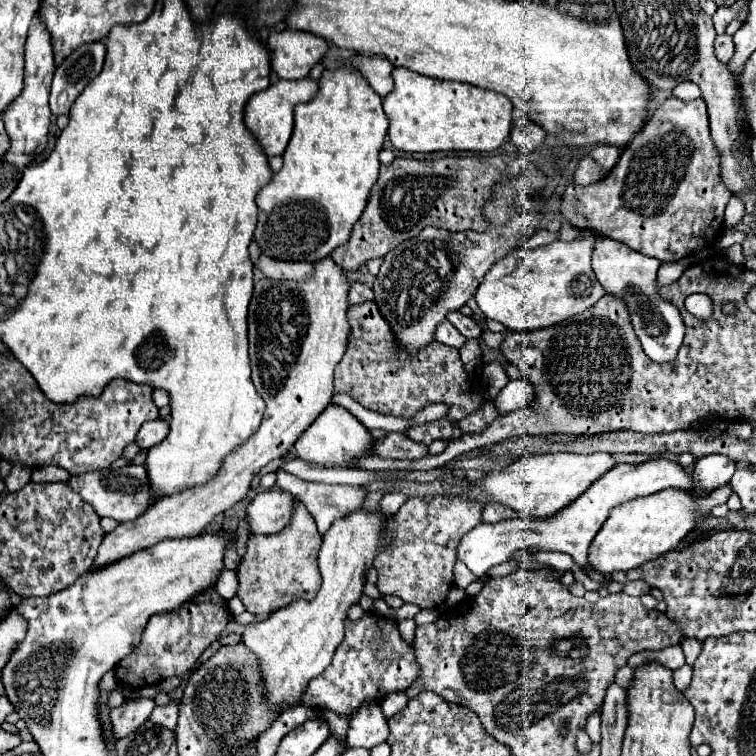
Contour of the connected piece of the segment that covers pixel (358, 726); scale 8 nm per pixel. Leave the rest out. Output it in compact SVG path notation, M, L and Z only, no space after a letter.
M364 704L360 706L360 710L352 714L346 742L348 746L360 746L370 750L386 742L388 734L390 734L388 720L384 718L380 704Z

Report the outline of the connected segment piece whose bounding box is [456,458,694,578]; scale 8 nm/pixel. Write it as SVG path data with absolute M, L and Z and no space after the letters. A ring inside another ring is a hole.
M654 458L642 464L618 464L616 468L610 470L610 474L604 474L600 482L594 482L568 510L562 510L562 514L552 516L550 520L522 520L522 518L512 518L512 520L502 520L496 524L478 524L474 530L462 536L456 558L462 560L474 574L476 578L484 578L486 570L506 562L514 550L524 548L524 546L540 546L540 550L560 550L566 552L574 558L574 562L584 570L584 572L594 572L592 564L588 562L588 548L604 524L610 508L624 504L632 498L640 496L650 496L658 490L664 488L680 488L680 490L694 490L694 478L692 472L680 466L678 462L672 462L668 458Z

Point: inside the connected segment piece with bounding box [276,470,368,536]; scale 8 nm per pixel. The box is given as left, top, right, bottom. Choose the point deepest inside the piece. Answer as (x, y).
(326, 502)

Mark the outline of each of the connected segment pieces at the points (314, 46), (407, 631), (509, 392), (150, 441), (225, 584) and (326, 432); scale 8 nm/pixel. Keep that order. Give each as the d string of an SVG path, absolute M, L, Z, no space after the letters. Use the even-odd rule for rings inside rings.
M288 28L282 32L272 32L266 46L270 48L272 70L284 80L306 78L310 68L320 62L328 50L324 38Z
M400 620L398 630L400 630L400 636L402 636L404 642L414 644L414 632L416 632L416 622L414 620Z
M528 378L510 380L494 400L496 408L506 410L506 412L528 408L534 402L536 402L536 392L534 392L534 386L532 386L532 382Z
M158 418L158 420L146 422L140 428L140 432L136 436L136 444L140 450L150 450L152 446L160 444L166 436L168 436L168 424L162 418Z
M222 570L218 584L220 584L220 592L218 592L218 594L220 594L224 600L232 600L232 598L236 596L236 586L238 586L236 572L232 572L232 570Z
M328 404L324 408L324 414L320 414L320 418L316 418L316 422L312 422L312 426L304 430L304 434L300 434L300 438L292 446L292 452L302 460L306 460L308 464L338 468L338 466L346 466L354 458L368 456L370 454L368 446L372 446L372 440L374 438L370 436L370 432L344 406Z

